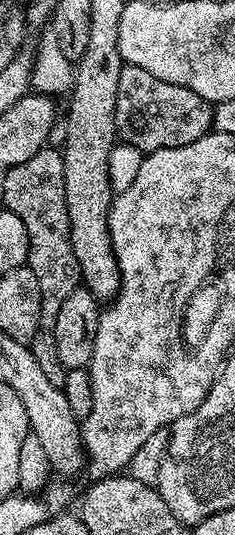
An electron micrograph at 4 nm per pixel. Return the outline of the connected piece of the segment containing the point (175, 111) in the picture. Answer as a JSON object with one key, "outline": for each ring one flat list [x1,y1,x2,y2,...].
{"outline":[[124,64,121,71,121,83,117,91,117,111,115,112,115,128,120,142,127,142,139,148,144,154,169,147,185,147,185,143,193,143,212,132,212,102,201,99,189,87,181,87,177,83,165,83,165,79,157,79,157,75,149,75,142,67]]}

